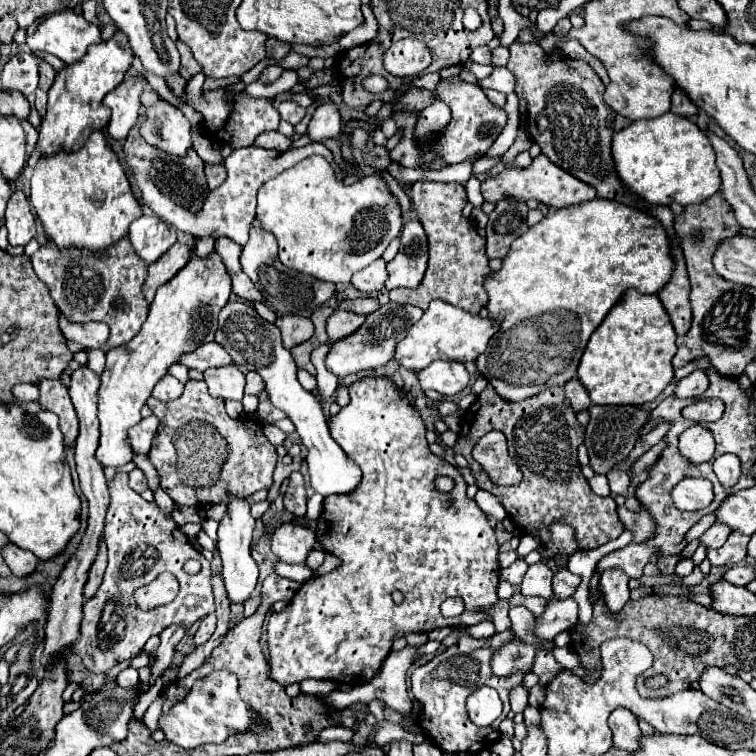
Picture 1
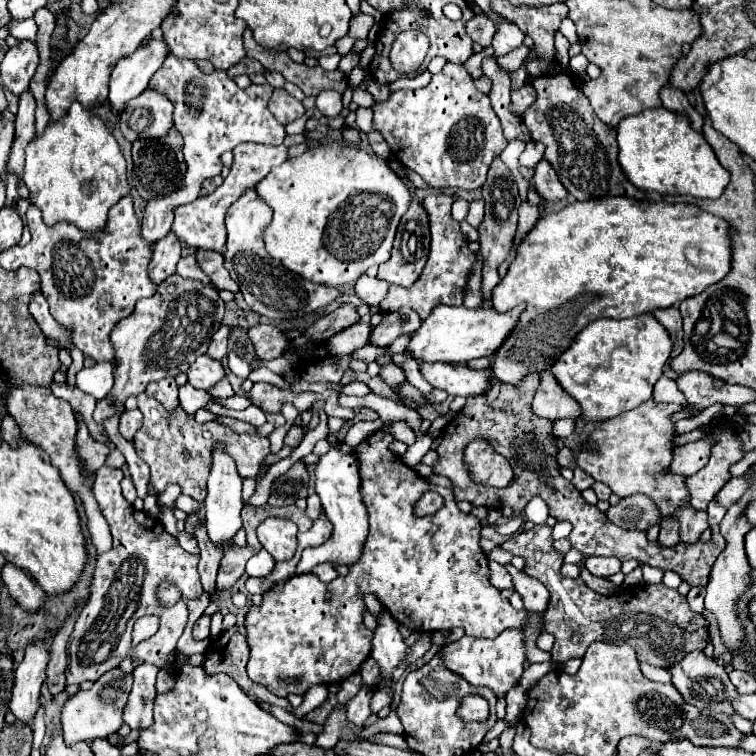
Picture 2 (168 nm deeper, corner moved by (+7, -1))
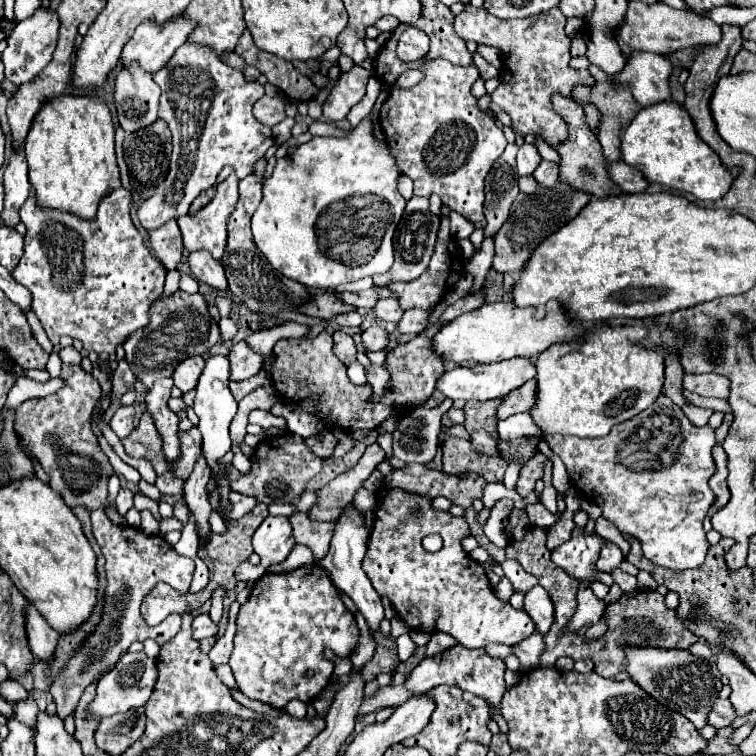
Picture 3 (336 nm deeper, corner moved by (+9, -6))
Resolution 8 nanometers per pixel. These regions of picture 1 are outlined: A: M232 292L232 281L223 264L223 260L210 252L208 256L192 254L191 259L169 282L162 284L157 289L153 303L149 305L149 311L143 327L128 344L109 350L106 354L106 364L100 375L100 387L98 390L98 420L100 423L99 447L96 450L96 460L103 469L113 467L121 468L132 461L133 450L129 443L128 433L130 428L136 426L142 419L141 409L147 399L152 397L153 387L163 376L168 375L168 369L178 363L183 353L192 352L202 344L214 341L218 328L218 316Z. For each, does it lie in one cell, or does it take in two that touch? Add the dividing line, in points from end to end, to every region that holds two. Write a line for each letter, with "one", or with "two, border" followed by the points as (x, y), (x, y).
A: one

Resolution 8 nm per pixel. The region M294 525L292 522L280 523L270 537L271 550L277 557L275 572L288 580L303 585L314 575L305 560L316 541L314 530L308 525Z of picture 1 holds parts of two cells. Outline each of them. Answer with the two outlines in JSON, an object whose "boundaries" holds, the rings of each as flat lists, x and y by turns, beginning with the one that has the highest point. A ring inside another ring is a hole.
{"boundaries":[[[292,522,280,523,270,537,271,550,277,561,287,564,305,563,316,541,314,530,308,525,294,525]],[[277,561,275,564,275,572,282,578,298,582,299,585,303,585,314,575,314,571,305,566,305,563,287,564,280,561]]]}

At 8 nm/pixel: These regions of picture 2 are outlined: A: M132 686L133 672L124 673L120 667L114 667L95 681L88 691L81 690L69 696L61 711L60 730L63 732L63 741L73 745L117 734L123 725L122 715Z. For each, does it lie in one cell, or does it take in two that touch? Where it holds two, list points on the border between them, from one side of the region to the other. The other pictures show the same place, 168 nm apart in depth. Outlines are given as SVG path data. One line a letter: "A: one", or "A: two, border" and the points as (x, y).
A: one

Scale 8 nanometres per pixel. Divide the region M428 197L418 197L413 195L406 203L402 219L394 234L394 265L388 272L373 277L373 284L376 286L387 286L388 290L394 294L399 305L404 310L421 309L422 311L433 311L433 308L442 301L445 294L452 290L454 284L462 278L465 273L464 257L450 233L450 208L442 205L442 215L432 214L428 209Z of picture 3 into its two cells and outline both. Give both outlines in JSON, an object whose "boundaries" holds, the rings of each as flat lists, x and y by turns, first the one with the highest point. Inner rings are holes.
{"boundaries":[[[413,195,406,203,402,219,398,223,393,237,394,265,391,266,388,272,374,276,374,285,387,286,391,283,410,283,417,280,429,268,429,262,437,241,440,220,436,214,432,214,428,209,428,199,428,197]],[[442,205,442,215,439,216,440,227,437,232,437,241,435,242,434,253,429,262,429,268,422,275,410,283,391,283,387,285,388,290,394,294,399,305,404,310,421,309,422,311,433,311,433,308,442,301,445,294,452,290,454,284,462,278,465,273,464,257,450,233,450,208]]]}

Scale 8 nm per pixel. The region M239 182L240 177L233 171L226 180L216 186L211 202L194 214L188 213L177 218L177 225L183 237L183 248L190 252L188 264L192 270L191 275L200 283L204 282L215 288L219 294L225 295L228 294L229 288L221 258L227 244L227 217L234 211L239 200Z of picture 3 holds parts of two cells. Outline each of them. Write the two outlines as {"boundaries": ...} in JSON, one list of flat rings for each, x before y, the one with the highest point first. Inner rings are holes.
{"boundaries":[[[233,171,226,180,219,182,216,186,216,192,211,202,194,214,188,213,181,218,177,218,177,225,183,237,184,249,189,250,189,252,204,250,209,252,216,260,221,261,227,244,227,217,234,211,239,200,239,182,240,177,236,175,236,171]],[[198,250,190,252,188,258,191,275,200,283,215,288,219,294,228,294,228,282,221,261,216,260,209,252]]]}

